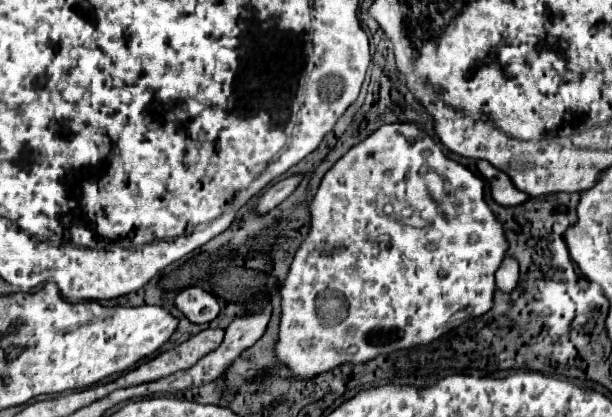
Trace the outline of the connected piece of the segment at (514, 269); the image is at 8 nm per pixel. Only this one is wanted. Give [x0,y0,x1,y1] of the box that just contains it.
[496,256,518,292]

